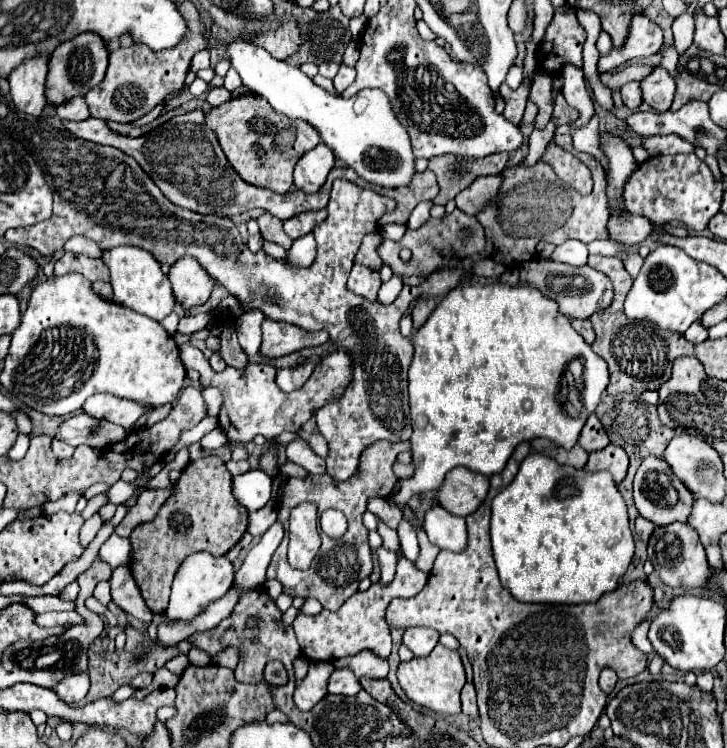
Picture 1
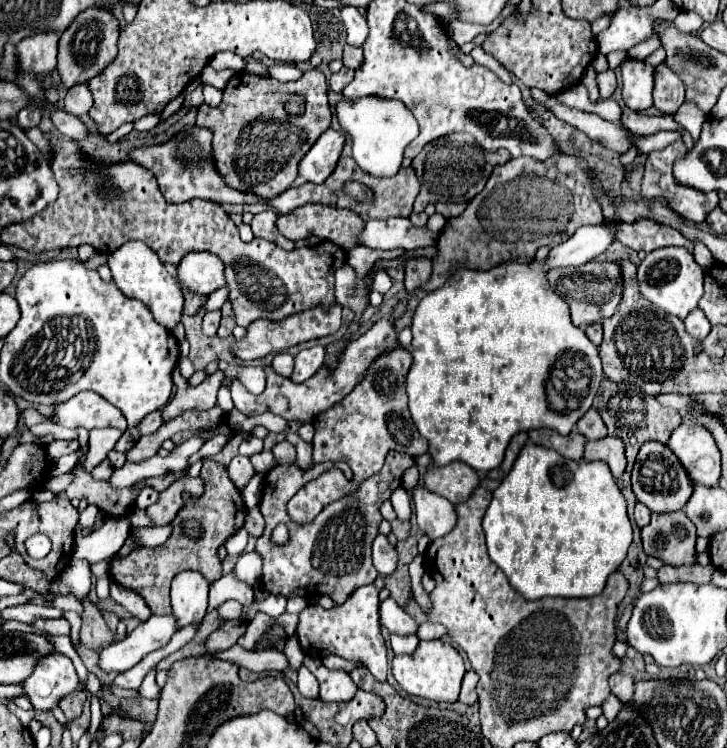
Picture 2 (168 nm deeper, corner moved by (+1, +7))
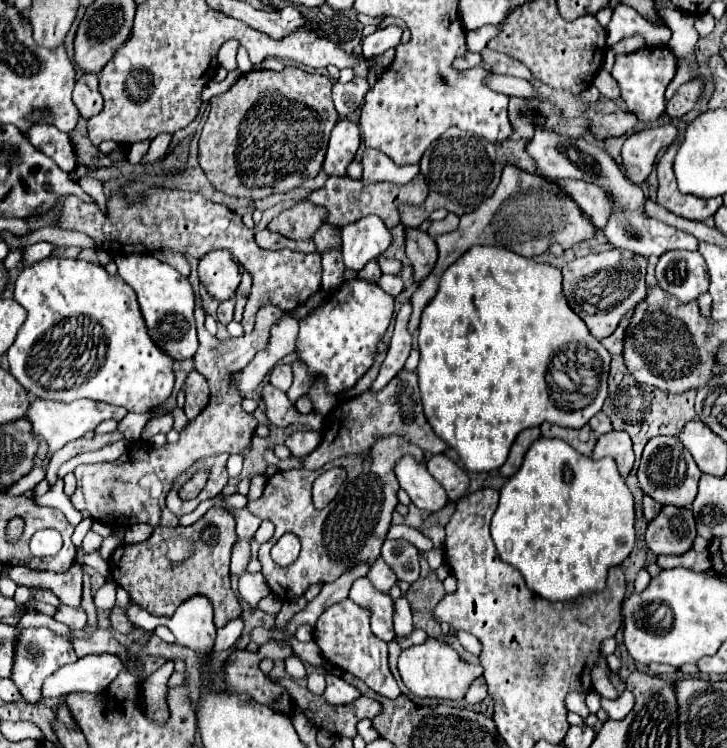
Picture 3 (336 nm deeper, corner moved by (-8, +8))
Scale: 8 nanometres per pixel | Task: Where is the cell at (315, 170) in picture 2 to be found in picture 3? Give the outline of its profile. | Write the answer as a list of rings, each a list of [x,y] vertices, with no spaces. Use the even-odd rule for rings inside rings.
[[[339,120],[331,132],[327,156],[323,162],[323,170],[329,176],[345,176],[347,166],[353,162],[353,156],[359,148],[359,126],[349,120]]]

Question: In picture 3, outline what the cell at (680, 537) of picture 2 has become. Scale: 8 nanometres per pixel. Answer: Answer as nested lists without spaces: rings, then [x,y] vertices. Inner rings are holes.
[[[663,506],[659,516],[647,526],[645,544],[653,554],[679,556],[693,548],[695,536],[695,520],[689,508]]]

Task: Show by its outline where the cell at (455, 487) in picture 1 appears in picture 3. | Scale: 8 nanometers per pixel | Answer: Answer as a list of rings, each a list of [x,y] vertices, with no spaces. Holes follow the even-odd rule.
[[[443,454],[431,456],[427,460],[427,470],[445,488],[451,502],[459,500],[469,488],[467,472],[457,462],[453,462],[451,458],[447,458]]]

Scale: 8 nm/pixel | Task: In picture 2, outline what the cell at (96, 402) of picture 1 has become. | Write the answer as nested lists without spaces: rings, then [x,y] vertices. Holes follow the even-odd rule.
[[[82,391],[70,401],[54,405],[52,421],[66,429],[84,427],[90,431],[94,427],[116,427],[126,431],[126,419],[120,409],[110,405],[94,391]]]

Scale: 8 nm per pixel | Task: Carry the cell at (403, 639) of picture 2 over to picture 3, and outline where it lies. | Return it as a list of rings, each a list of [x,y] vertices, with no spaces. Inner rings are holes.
[[[401,596],[397,602],[395,602],[395,636],[397,638],[405,638],[413,632],[413,618],[411,618],[411,608],[405,600],[405,596]]]

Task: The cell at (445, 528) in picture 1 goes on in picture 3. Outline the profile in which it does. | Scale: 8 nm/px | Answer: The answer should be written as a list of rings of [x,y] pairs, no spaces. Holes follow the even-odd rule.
[[[405,456],[395,466],[401,488],[409,494],[411,502],[427,512],[439,512],[447,506],[447,494],[443,486],[427,472],[425,464],[417,464],[411,456]]]

